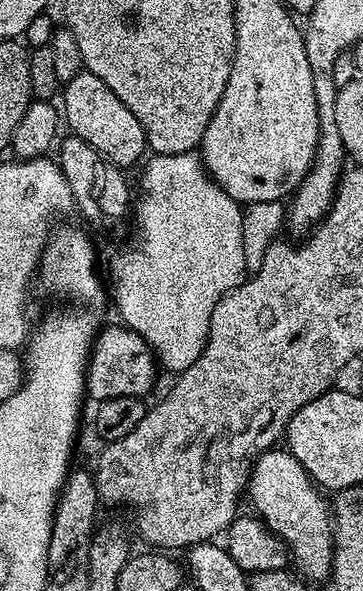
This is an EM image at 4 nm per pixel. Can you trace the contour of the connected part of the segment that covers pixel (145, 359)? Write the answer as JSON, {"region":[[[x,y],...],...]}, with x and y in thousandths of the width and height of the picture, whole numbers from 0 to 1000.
{"region":[[[342,547],[300,550],[256,572],[245,613],[234,628],[234,662],[259,680],[331,672],[397,673],[433,645],[438,619],[419,587]]]}

